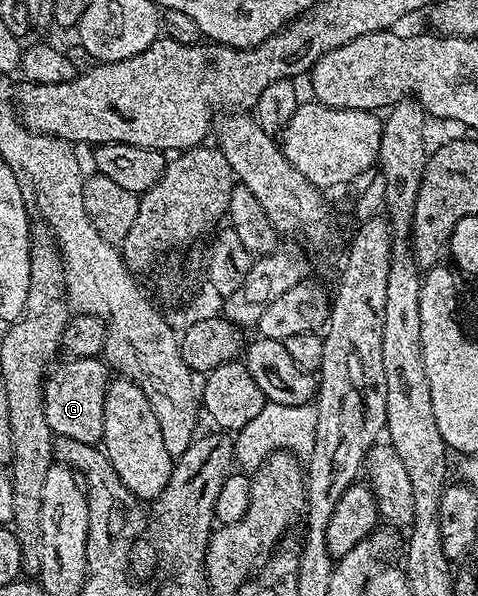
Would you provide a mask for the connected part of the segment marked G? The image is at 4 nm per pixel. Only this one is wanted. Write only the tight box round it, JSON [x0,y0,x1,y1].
[45,356,111,444]

